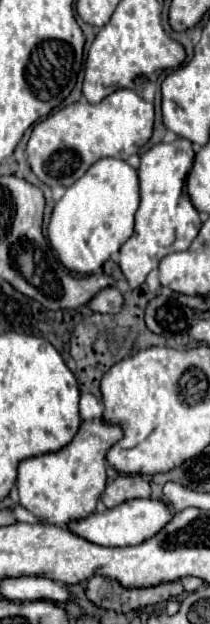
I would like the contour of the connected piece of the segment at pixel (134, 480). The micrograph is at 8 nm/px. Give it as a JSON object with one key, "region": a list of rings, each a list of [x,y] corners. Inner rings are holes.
{"region":[[[119,475],[113,483],[107,485],[101,501],[105,503],[107,509],[113,509],[123,501],[137,499],[137,497],[149,497],[149,495],[151,495],[149,483],[141,475]]]}

